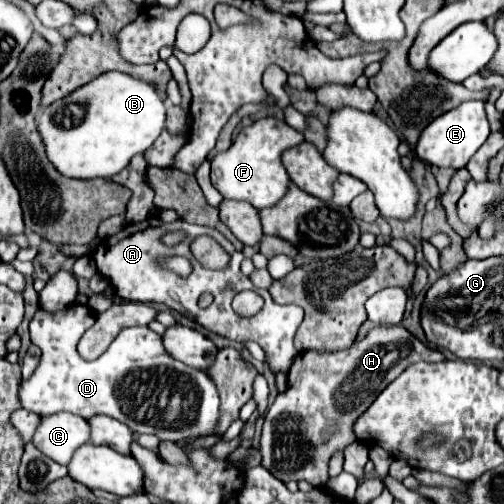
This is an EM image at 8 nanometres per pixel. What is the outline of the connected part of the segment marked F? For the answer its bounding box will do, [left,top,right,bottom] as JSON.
[212,117,304,209]

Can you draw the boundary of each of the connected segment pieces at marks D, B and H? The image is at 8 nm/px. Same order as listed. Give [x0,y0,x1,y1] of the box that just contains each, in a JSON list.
[[18,303,220,443],[38,71,166,179],[262,325,444,487]]

